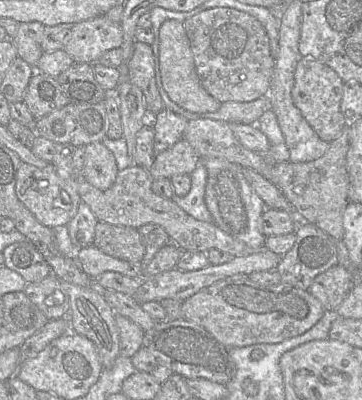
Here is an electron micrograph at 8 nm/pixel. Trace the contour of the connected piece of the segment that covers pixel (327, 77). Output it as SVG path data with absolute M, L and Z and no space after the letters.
M301 58L296 66L291 91L293 103L317 135L328 143L336 139L346 126L345 117L340 108L343 85L344 81L338 74L318 60Z

